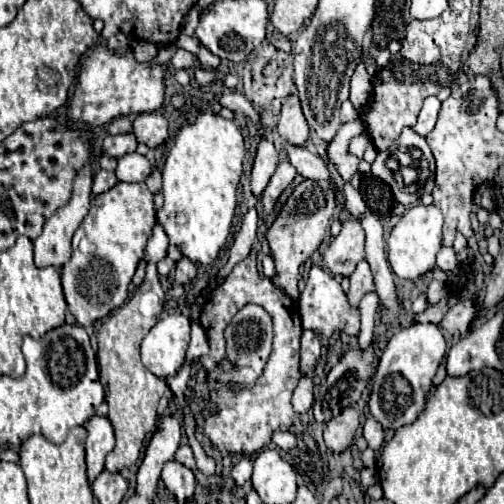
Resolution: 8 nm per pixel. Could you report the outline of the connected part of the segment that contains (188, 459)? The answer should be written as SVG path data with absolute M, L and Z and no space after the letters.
M181 446L181 448L177 450L177 454L175 454L175 460L177 460L179 464L183 464L183 466L187 466L187 468L195 470L195 460L193 460L193 452L191 452L191 448L189 448L189 446Z

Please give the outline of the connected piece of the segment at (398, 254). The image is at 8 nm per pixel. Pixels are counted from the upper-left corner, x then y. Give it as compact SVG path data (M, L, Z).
M419 204L401 216L399 224L393 228L387 240L387 260L391 264L391 270L399 278L417 280L425 272L433 272L435 280L441 280L441 282L447 280L447 274L435 266L435 256L441 250L441 226L443 226L443 214L433 204L431 206Z

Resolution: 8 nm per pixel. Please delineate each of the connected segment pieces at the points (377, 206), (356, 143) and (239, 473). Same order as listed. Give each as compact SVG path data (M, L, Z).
M363 174L363 178L361 178L361 196L363 196L367 208L375 216L383 218L383 216L391 214L391 208L395 204L393 202L393 192L383 180L379 180L371 174Z
M361 134L361 136L355 136L355 138L351 138L351 144L349 144L349 150L351 150L351 154L355 154L357 158L363 158L363 152L365 152L365 148L367 148L367 138Z
M243 458L241 462L237 462L231 470L231 478L235 480L237 486L243 486L245 482L251 480L251 470L253 470L253 462L249 458Z

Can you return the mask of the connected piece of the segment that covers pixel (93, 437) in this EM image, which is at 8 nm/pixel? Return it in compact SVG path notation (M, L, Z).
M93 416L85 424L89 436L85 442L85 452L87 452L87 478L89 482L95 482L95 478L103 472L105 468L105 458L113 446L115 446L115 436L109 420L105 416Z

